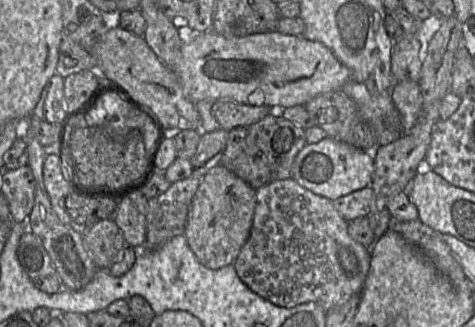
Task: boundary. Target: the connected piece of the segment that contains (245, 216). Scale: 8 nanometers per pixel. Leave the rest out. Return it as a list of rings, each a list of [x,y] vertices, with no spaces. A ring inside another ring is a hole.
[[[222,165],[211,168],[192,198],[184,236],[197,260],[206,268],[217,270],[234,265],[247,241],[253,223],[256,190]]]

